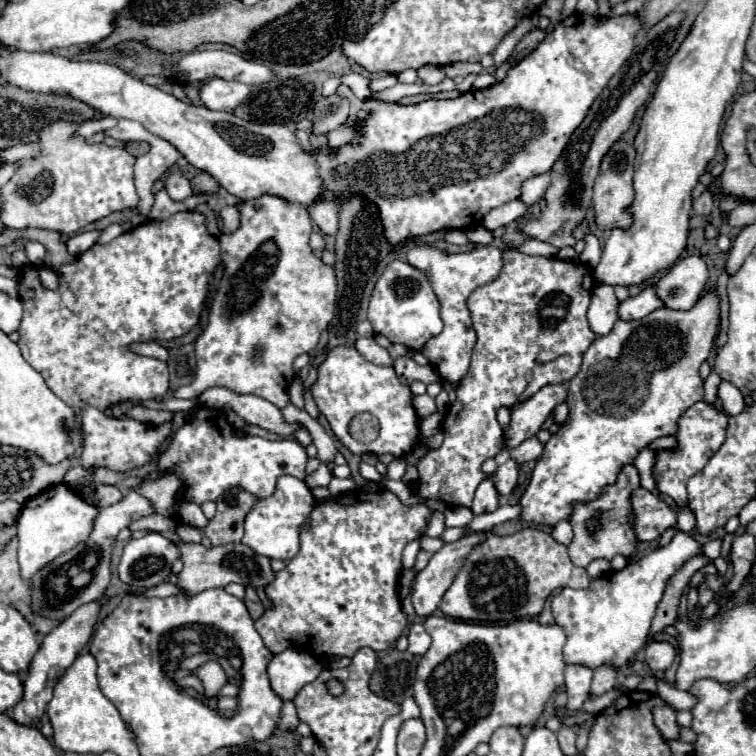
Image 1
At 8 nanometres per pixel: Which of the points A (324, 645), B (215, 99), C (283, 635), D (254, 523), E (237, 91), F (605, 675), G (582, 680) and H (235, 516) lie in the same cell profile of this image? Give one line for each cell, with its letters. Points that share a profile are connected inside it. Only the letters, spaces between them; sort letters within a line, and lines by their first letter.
A C
B E
D
F
G
H

